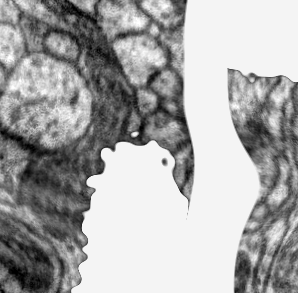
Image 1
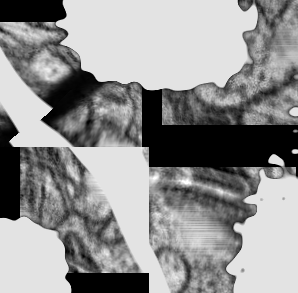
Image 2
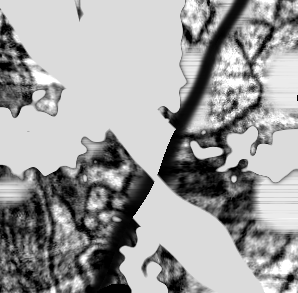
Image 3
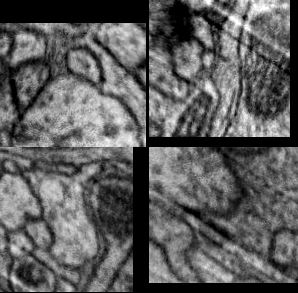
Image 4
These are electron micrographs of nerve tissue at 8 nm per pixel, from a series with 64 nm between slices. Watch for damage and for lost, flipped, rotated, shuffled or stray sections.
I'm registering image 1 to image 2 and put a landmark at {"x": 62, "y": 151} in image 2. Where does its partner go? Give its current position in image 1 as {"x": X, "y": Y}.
{"x": 268, "y": 181}

